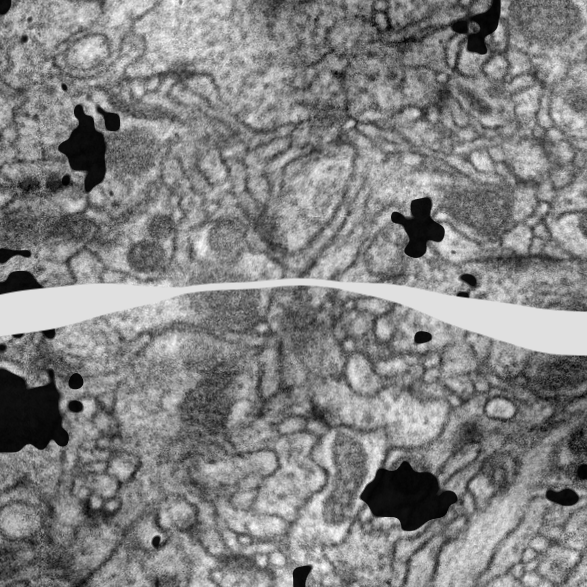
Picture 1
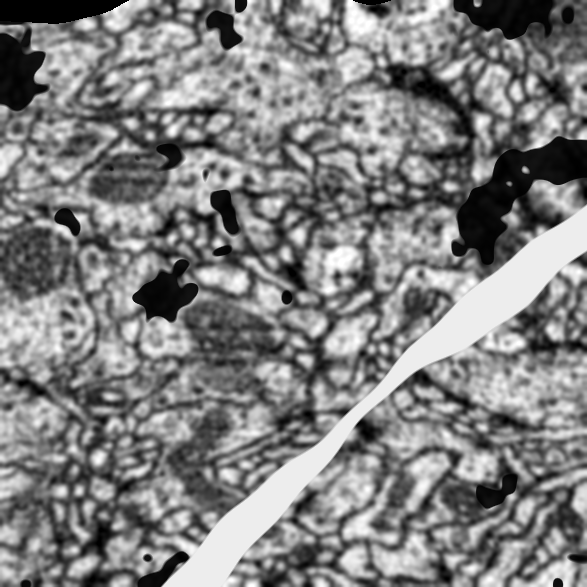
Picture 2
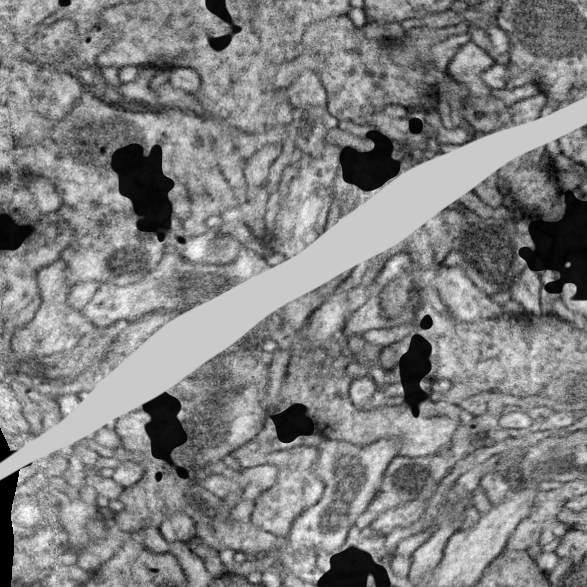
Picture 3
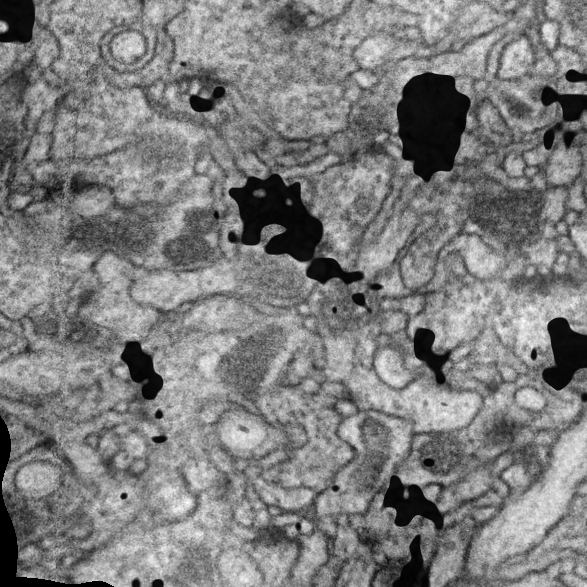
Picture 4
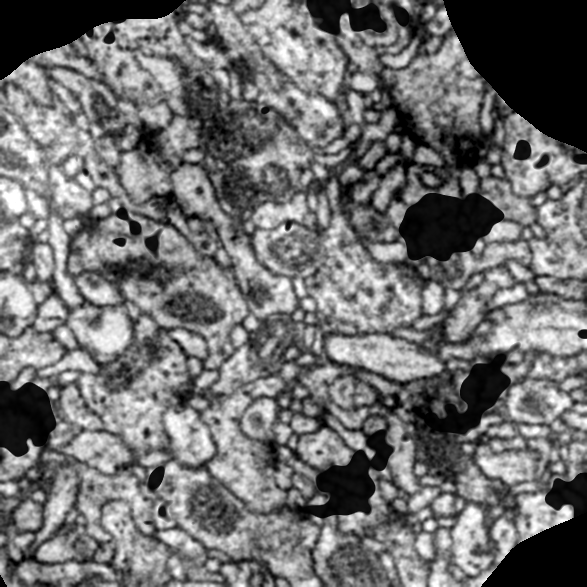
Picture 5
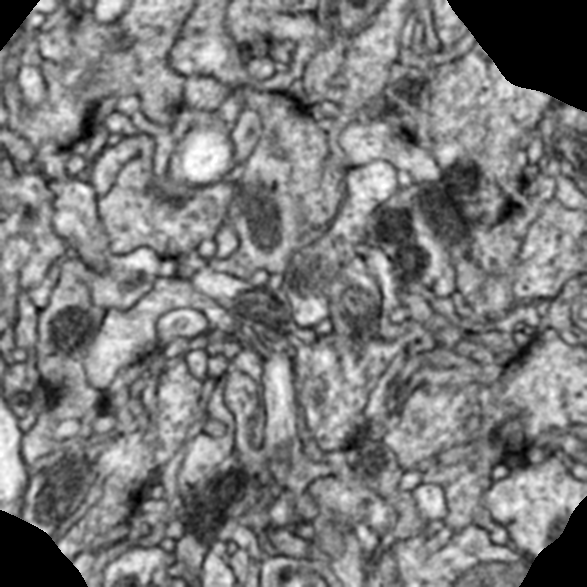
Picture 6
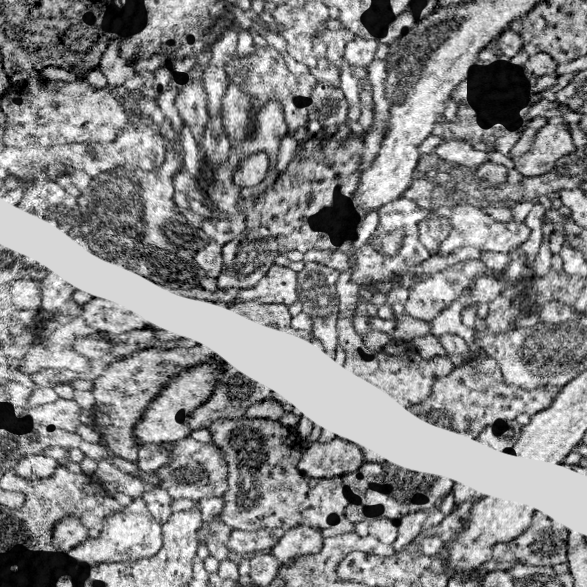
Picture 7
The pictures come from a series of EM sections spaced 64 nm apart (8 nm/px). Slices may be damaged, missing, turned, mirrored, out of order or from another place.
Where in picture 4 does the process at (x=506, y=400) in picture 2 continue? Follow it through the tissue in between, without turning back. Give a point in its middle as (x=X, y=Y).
(x=527, y=318)

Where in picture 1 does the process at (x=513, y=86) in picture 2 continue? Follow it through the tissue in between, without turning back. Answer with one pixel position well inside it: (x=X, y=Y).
(x=497, y=68)

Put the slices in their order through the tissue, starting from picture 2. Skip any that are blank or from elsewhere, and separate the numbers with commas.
2, 3, 1, 4, 6, 5, 7

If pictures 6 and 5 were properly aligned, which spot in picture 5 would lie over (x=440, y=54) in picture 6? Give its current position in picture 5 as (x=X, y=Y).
(x=77, y=71)

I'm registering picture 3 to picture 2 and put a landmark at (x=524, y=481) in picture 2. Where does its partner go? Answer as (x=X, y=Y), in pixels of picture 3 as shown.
(x=478, y=445)

